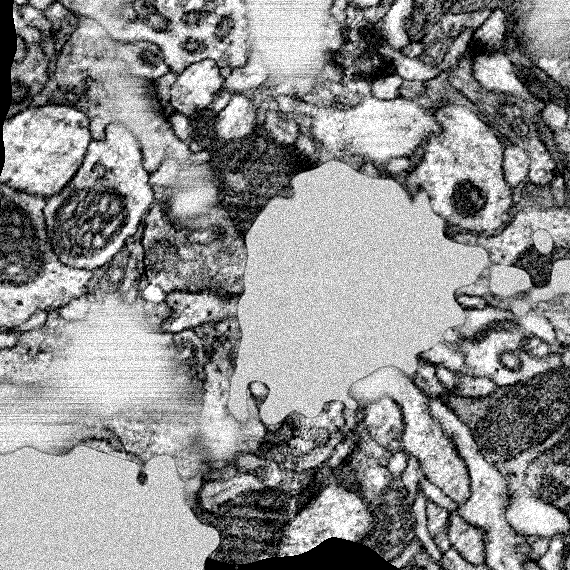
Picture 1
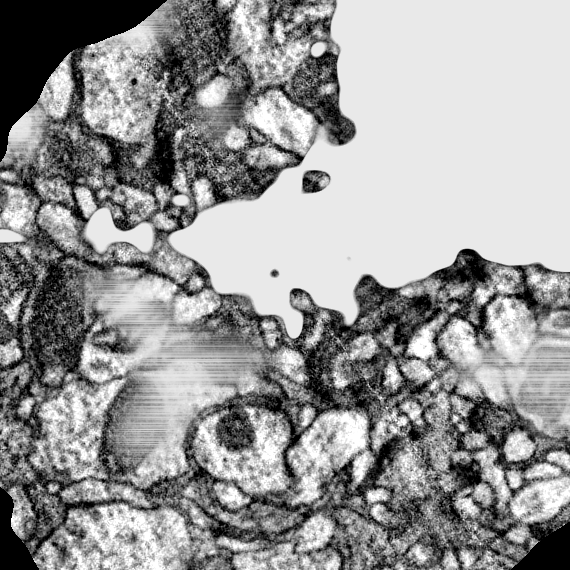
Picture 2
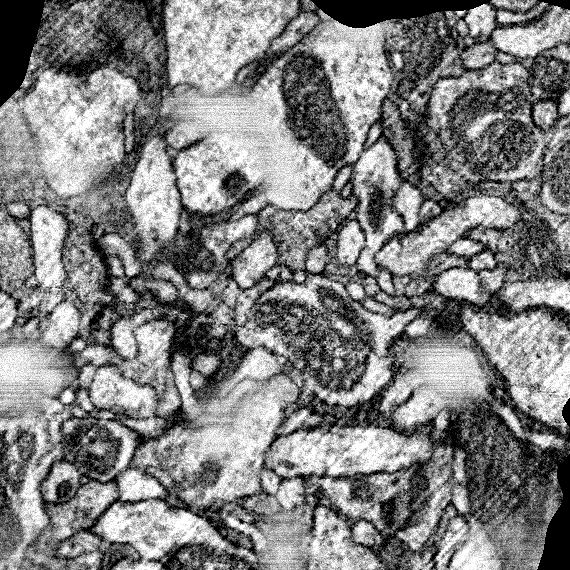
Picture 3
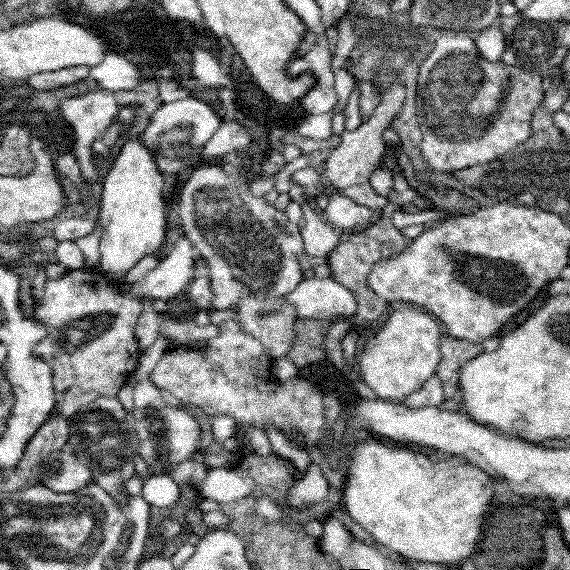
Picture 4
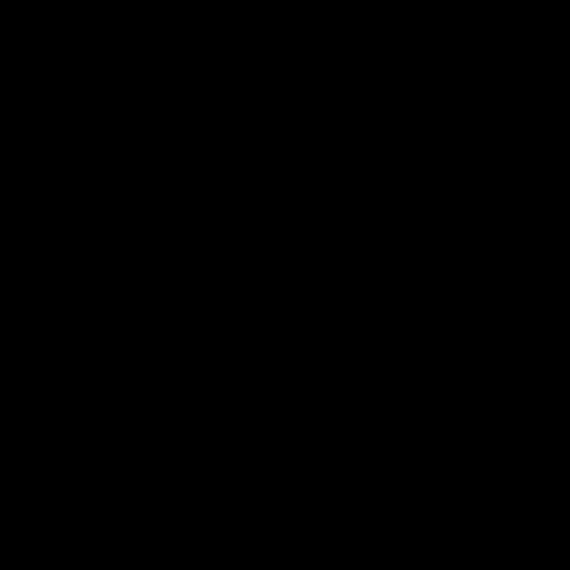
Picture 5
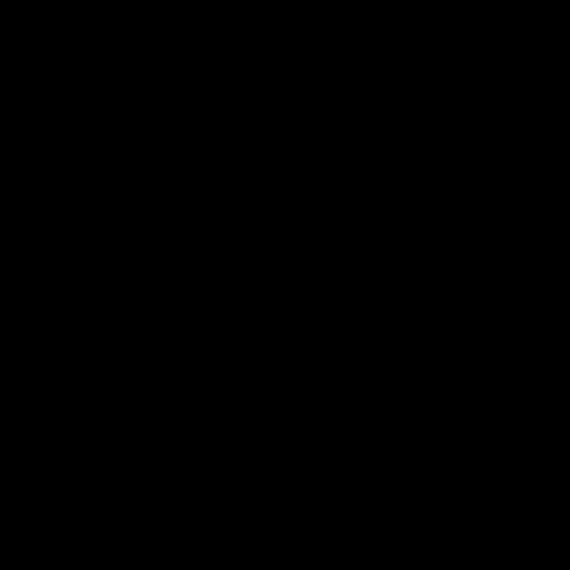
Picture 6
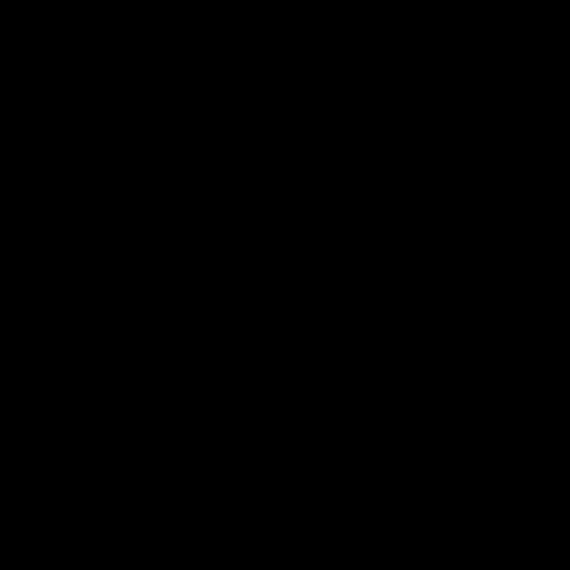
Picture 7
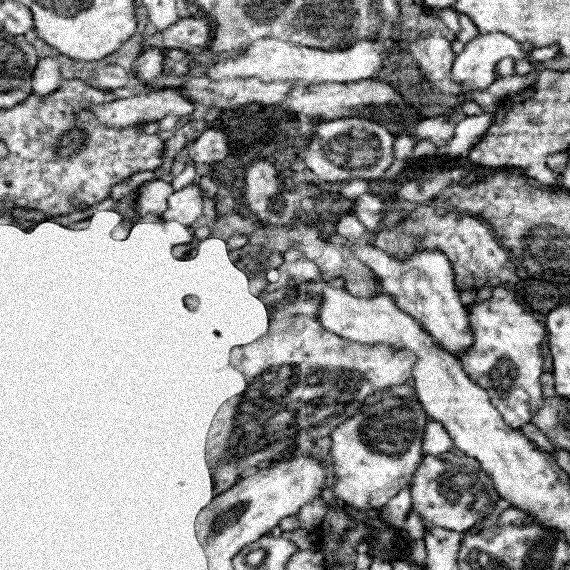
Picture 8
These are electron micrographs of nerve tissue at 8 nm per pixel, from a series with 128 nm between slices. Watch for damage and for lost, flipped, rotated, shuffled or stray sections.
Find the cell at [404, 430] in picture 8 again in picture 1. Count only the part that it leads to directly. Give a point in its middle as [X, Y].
[238, 120]

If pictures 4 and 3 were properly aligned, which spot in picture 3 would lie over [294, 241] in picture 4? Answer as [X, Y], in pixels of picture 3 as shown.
[317, 284]

